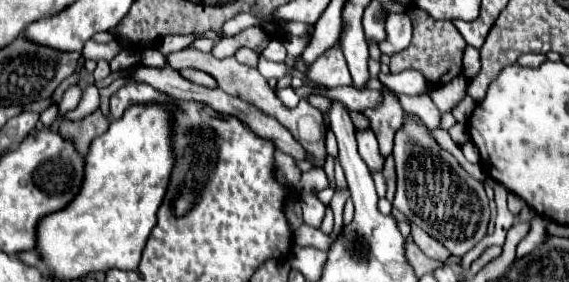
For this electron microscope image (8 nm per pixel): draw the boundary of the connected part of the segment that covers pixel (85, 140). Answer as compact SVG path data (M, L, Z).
M95 110L93 114L85 116L83 120L77 120L77 122L71 122L71 120L63 118L61 124L65 124L65 136L75 142L77 150L87 154L93 138L101 136L107 130L109 120L101 114L101 110Z

